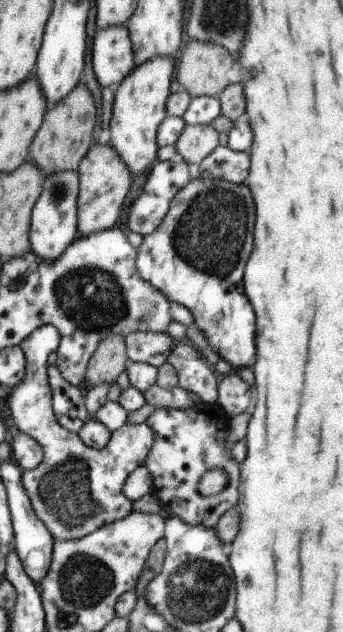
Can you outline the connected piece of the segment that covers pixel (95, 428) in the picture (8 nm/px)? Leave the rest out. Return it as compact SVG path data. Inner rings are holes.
M97 385L97 387L87 387L85 389L85 407L89 413L89 419L83 423L83 427L77 431L79 439L83 441L83 445L91 447L91 449L103 449L111 437L111 431L95 419L95 413L107 403L105 401L105 393L107 393L109 385Z

